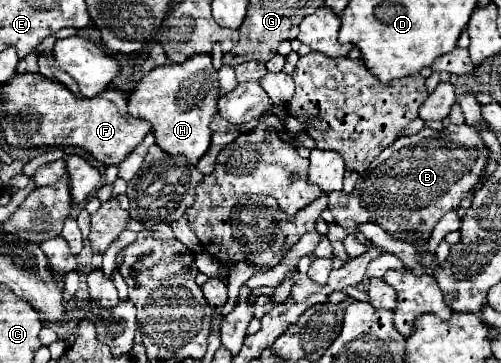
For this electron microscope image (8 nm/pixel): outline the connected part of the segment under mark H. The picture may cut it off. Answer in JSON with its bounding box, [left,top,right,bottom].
[128,56,218,164]

